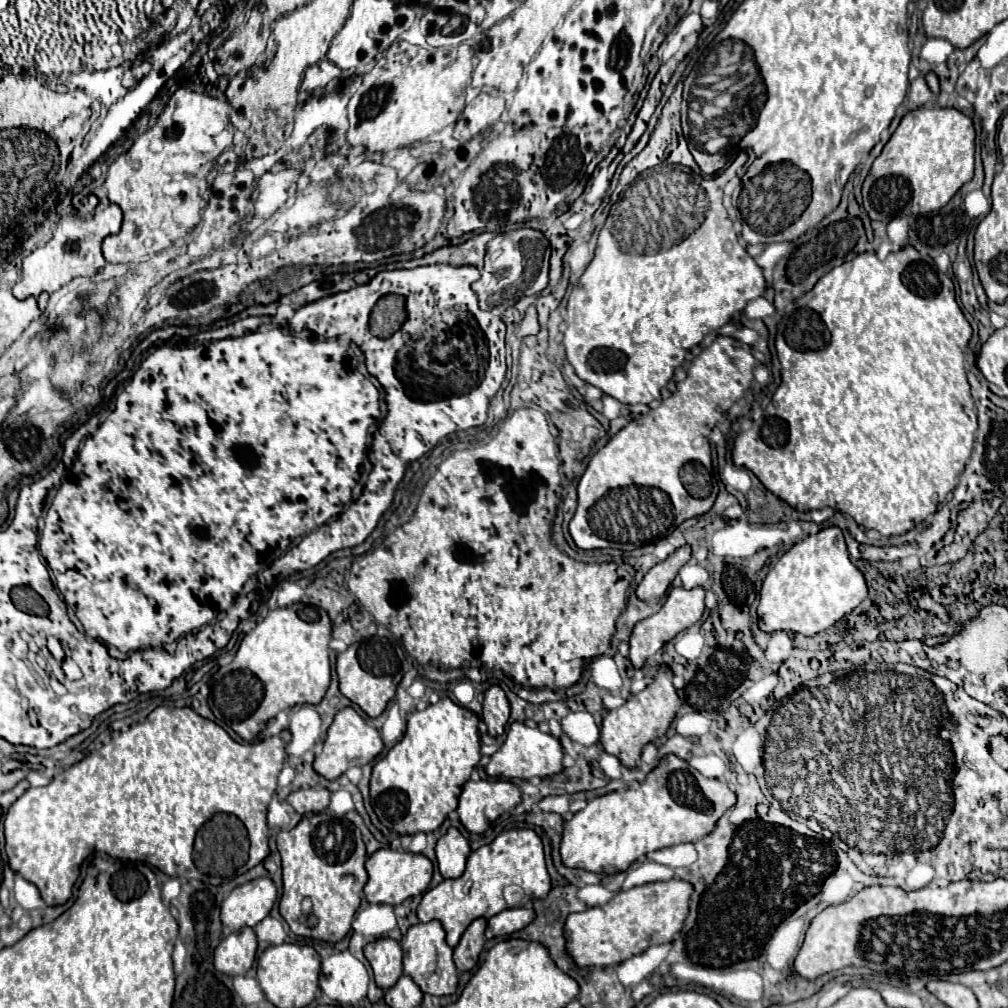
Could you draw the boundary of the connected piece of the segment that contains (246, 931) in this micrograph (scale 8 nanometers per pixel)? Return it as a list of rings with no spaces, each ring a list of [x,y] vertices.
[[[241,928],[239,932],[233,932],[221,940],[221,944],[213,952],[213,964],[227,976],[247,974],[247,970],[255,962],[255,952],[255,932],[251,928]]]

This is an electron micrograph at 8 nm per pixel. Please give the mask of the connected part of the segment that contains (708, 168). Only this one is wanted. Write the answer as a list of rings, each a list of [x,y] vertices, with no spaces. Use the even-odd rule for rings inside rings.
[[[693,144],[693,150],[689,150],[695,158],[695,162],[699,164],[699,168],[705,172],[705,174],[717,174],[719,170],[723,170],[727,164],[725,164],[725,156],[705,156],[703,150],[699,150],[695,144]]]

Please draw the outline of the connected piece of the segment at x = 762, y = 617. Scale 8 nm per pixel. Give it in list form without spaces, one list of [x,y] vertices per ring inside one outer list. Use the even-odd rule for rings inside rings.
[[[833,526],[793,544],[767,572],[759,598],[757,612],[763,632],[785,630],[815,636],[857,608],[867,598],[867,586],[859,568],[849,560],[841,528]]]

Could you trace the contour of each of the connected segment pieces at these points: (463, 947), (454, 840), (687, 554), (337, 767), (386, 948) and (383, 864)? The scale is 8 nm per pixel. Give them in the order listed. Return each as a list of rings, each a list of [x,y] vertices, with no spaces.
[[[477,918],[465,930],[465,934],[461,936],[461,942],[453,950],[453,960],[455,960],[455,966],[459,968],[459,972],[471,970],[477,964],[479,954],[481,954],[483,944],[485,944],[485,936],[483,936],[485,934],[485,926],[487,926],[487,920],[485,918]]]
[[[449,828],[447,834],[437,840],[435,856],[437,856],[437,866],[443,878],[459,878],[465,870],[469,844],[459,834],[457,828]]]
[[[681,546],[677,548],[667,560],[655,564],[641,580],[641,584],[637,586],[637,598],[643,602],[649,602],[653,598],[661,598],[669,584],[673,582],[673,578],[677,576],[677,572],[681,570],[681,566],[691,558],[691,548],[689,546]]]
[[[343,708],[335,716],[333,724],[327,730],[327,738],[323,742],[323,750],[321,750],[321,754],[315,756],[313,770],[319,776],[327,778],[327,780],[335,780],[343,772],[347,772],[351,766],[369,764],[381,750],[383,750],[383,740],[379,736],[379,732],[373,726],[369,726],[353,708]]]
[[[381,938],[375,942],[369,942],[365,948],[365,958],[369,960],[371,968],[373,968],[373,978],[375,984],[381,990],[391,988],[399,976],[403,974],[401,968],[401,946],[397,940],[393,938]]]
[[[391,848],[377,850],[373,856],[367,858],[365,870],[369,874],[369,880],[363,888],[365,898],[371,904],[391,904],[399,906],[403,900],[423,894],[431,882],[433,876],[433,864],[423,854],[409,854],[409,852],[397,852]]]

